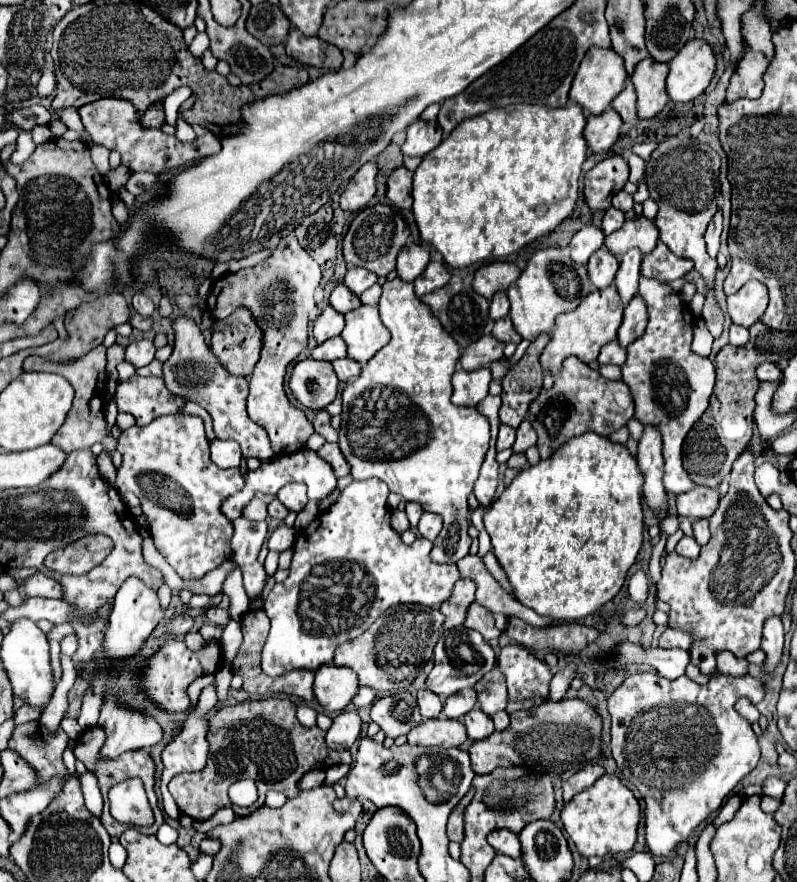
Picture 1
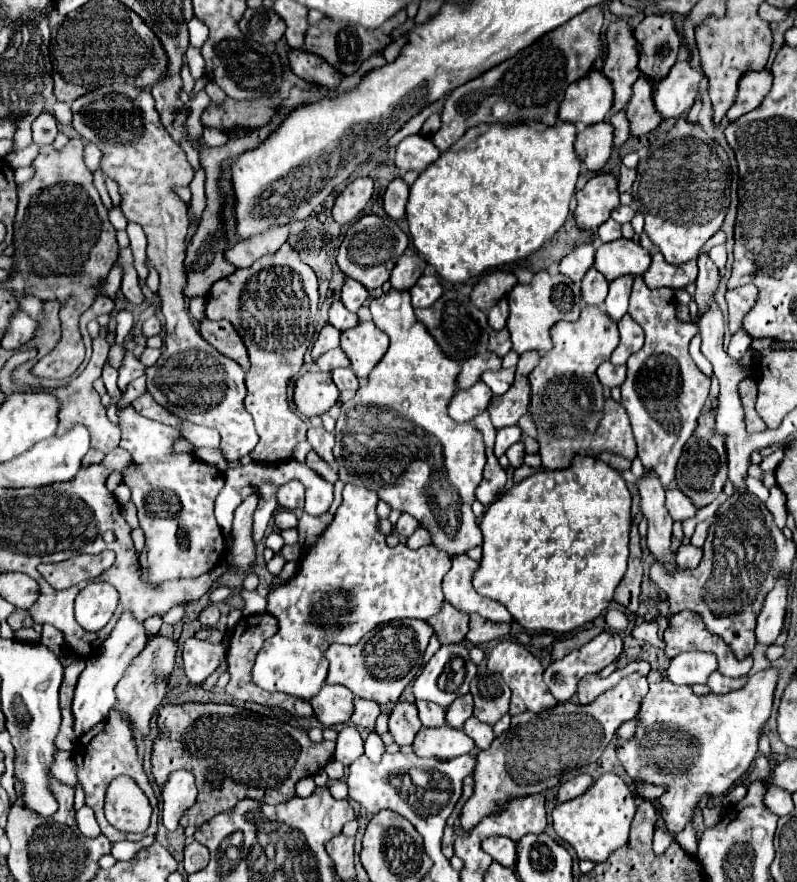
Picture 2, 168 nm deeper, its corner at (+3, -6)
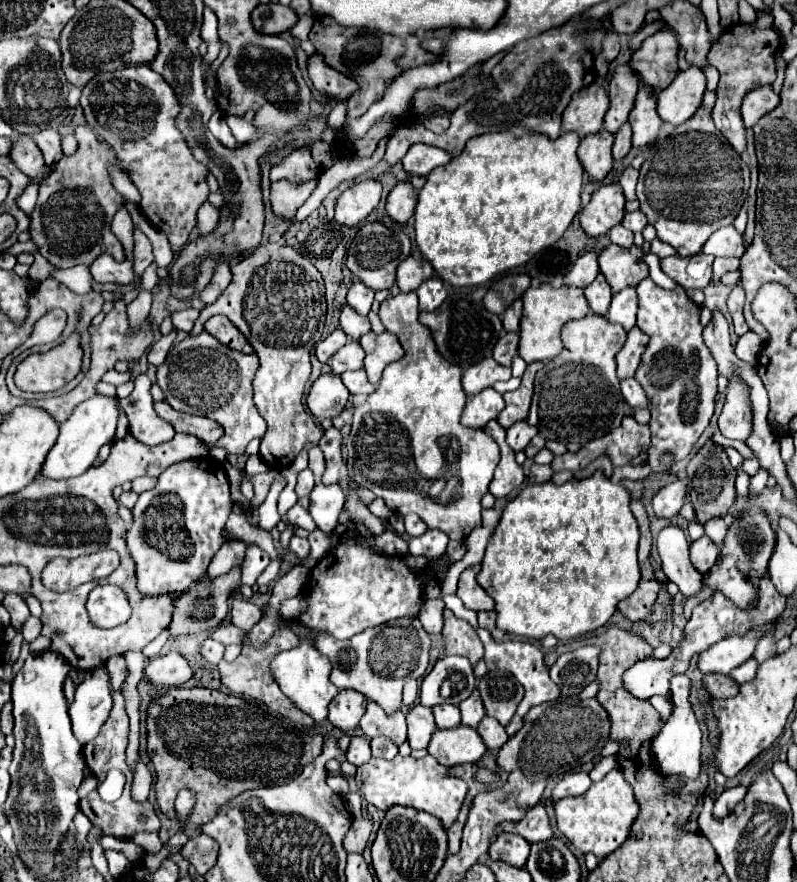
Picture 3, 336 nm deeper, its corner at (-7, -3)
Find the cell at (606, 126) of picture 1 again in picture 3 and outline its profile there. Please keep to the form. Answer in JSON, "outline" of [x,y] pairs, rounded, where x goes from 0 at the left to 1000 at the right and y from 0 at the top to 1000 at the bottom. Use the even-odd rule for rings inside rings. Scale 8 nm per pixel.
{"outline":[[[759,146],[729,158],[726,183],[734,196],[739,198],[739,205],[752,207],[767,194],[769,189],[767,164],[769,164],[769,153],[764,153]]]}

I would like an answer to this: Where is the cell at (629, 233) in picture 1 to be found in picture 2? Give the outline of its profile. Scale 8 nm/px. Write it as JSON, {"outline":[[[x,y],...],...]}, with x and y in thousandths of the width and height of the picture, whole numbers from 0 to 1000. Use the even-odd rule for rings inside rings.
{"outline":[[[777,270],[767,277],[754,277],[747,288],[747,304],[767,320],[782,311],[807,311],[817,299],[817,288],[797,272]]]}

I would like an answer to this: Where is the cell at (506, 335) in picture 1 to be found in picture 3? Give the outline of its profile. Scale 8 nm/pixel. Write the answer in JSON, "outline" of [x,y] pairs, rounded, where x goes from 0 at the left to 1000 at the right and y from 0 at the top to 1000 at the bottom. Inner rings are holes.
{"outline":[[[634,378],[621,396],[619,396],[619,407],[626,412],[626,414],[634,414],[634,416],[641,416],[641,407],[646,405],[649,400],[649,391],[651,391],[651,380],[649,378]]]}

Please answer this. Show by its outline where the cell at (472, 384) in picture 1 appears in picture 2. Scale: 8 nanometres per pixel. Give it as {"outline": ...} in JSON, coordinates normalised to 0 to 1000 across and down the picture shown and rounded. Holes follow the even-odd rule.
{"outline":[[[598,433],[586,442],[573,442],[563,456],[563,472],[573,478],[591,478],[601,467],[606,467],[616,454],[616,442],[609,433]]]}

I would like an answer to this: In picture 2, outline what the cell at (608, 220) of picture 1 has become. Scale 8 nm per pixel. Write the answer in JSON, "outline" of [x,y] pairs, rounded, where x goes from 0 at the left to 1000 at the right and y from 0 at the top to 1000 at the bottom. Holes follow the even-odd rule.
{"outline":[[[762,249],[752,256],[752,270],[754,274],[767,274],[767,272],[774,272],[779,270],[779,254],[772,254],[772,249]]]}

